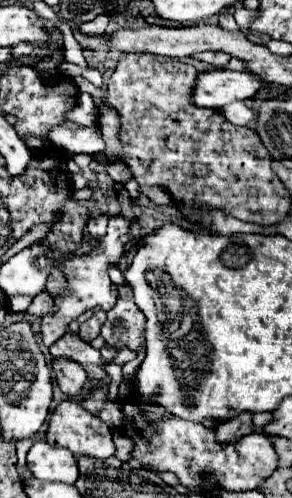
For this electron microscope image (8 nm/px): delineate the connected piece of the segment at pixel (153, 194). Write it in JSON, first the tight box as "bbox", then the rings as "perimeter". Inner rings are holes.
{"bbox":[139,188,171,206],"perimeter":[[[139,188],[139,192],[143,192],[147,198],[151,198],[157,206],[163,206],[163,204],[167,204],[167,202],[171,202],[171,194],[169,192],[165,192],[165,190],[161,190],[161,188]]]}

